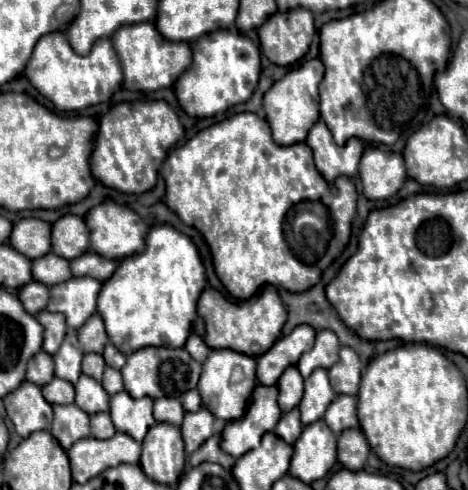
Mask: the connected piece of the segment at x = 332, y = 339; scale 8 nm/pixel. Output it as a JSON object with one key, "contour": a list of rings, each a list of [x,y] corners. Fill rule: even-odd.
{"contour":[[[320,330],[316,334],[316,342],[312,346],[310,352],[306,352],[300,362],[296,364],[296,368],[300,370],[300,374],[304,378],[308,378],[312,374],[314,368],[330,368],[332,364],[336,364],[336,356],[340,350],[340,340],[332,330]]]}

